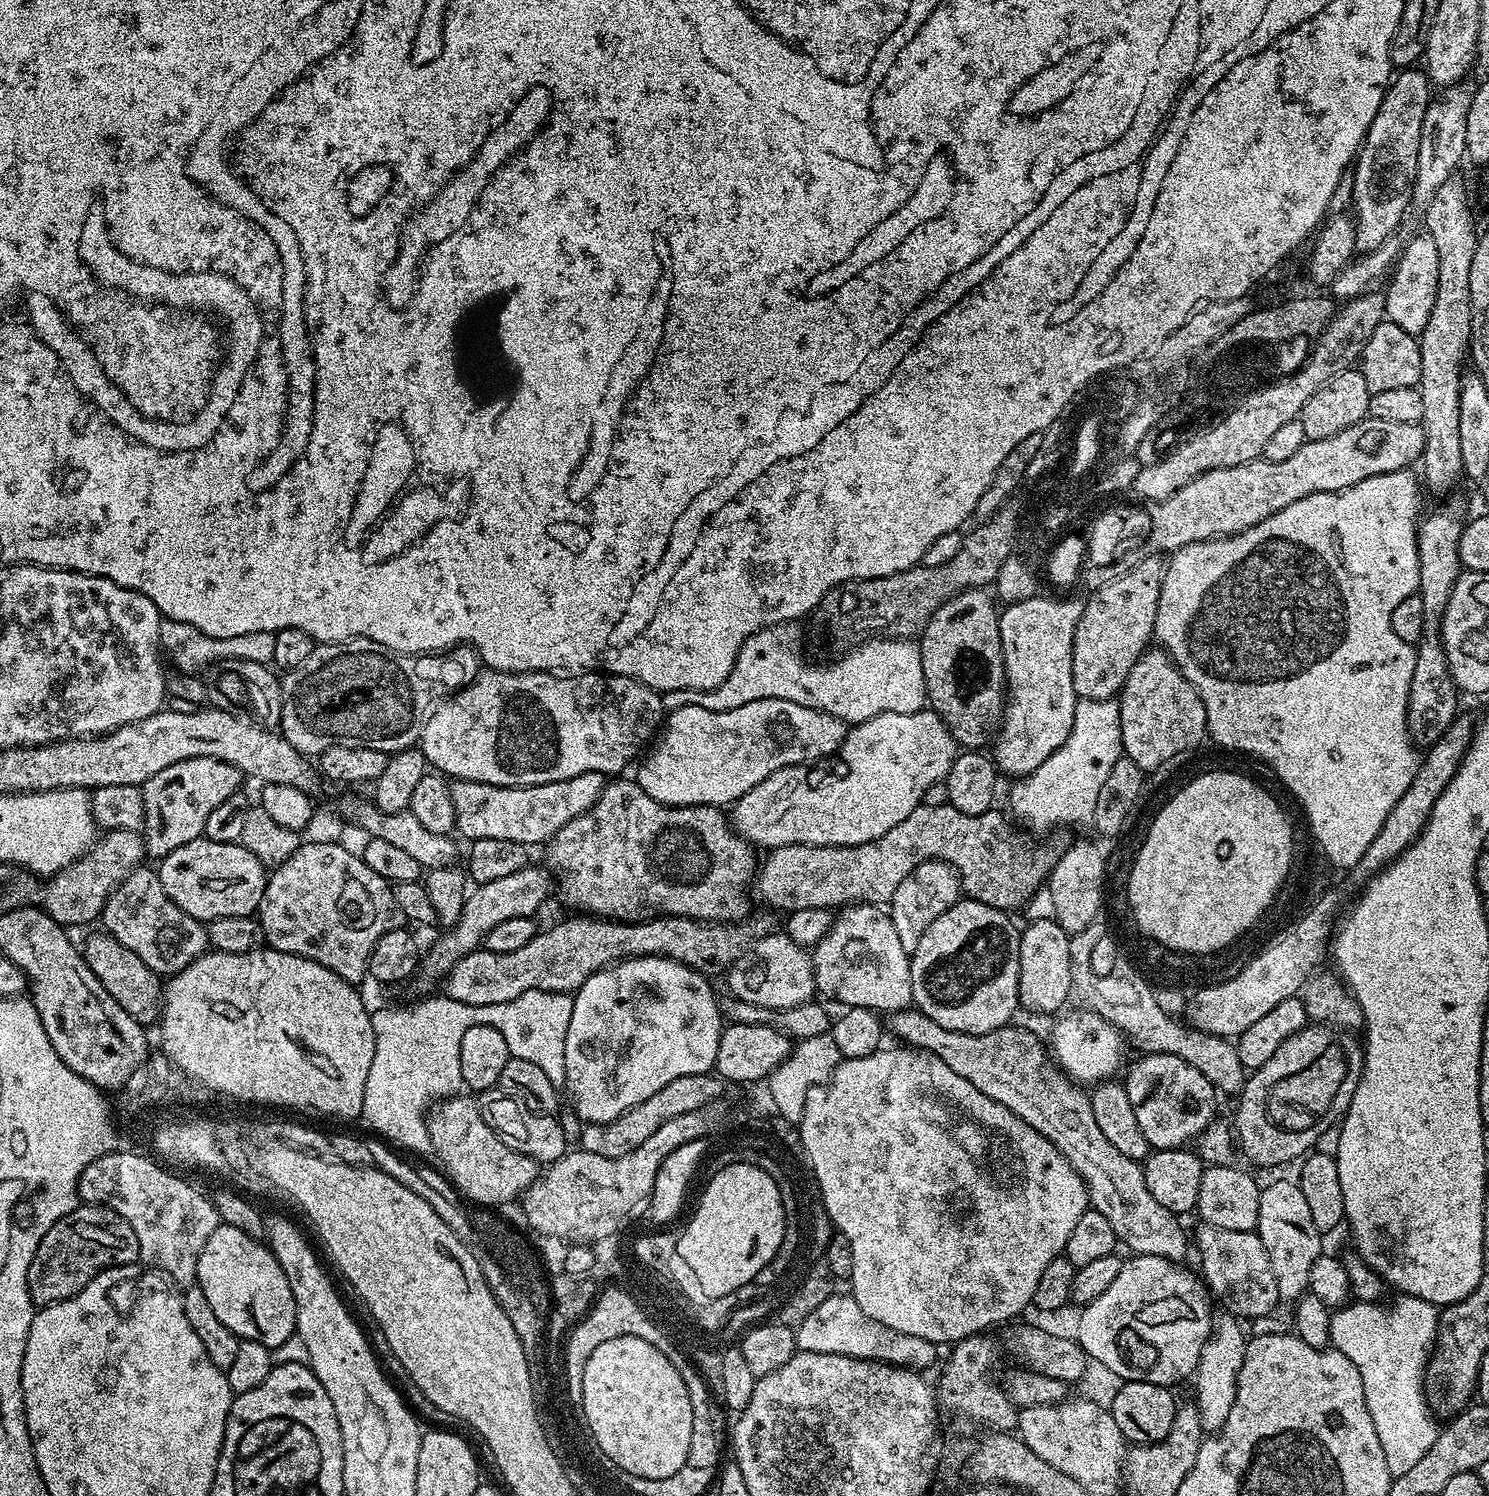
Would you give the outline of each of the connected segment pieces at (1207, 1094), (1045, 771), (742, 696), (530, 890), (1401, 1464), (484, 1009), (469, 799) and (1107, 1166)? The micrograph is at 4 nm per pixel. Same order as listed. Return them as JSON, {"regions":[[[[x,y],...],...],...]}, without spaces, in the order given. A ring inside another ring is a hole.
{"regions":[[[[1150,1053],[1138,1059],[1122,1083],[1149,1149],[1184,1148],[1187,1140],[1195,1141],[1217,1119],[1217,1089],[1201,1070],[1174,1054]]],[[[1077,699],[1074,726],[1066,742],[1062,742],[1062,746],[1058,746],[1038,770],[1019,777],[1009,790],[1007,811],[1010,816],[1012,811],[1011,819],[1021,820],[1032,832],[1048,832],[1059,824],[1087,825],[1094,814],[1098,793],[1120,755],[1119,703],[1115,699]]],[[[795,623],[772,624],[768,628],[750,634],[744,640],[744,645],[738,650],[738,658],[734,662],[734,670],[718,686],[709,692],[698,690],[674,690],[663,693],[660,697],[665,713],[687,704],[706,706],[706,710],[734,710],[738,706],[746,706],[746,702],[758,702],[762,698],[782,698],[790,702],[798,702],[798,706],[810,706],[819,712],[834,714],[834,718],[851,726],[861,724],[863,720],[874,718],[878,714],[893,712],[894,714],[910,714],[921,711],[926,704],[924,690],[924,675],[922,674],[922,658],[920,645],[912,640],[895,638],[873,638],[857,644],[851,650],[845,651],[841,660],[833,664],[807,664],[800,653],[800,632]]],[[[525,866],[522,870],[514,870],[506,878],[497,878],[494,882],[477,884],[464,897],[462,914],[456,924],[447,929],[448,932],[432,948],[432,953],[425,955],[422,960],[423,971],[428,971],[430,975],[443,978],[466,954],[477,951],[484,943],[484,936],[506,918],[526,918],[535,917],[536,911],[544,904],[544,899],[548,895],[553,895],[554,880],[543,867],[532,868]]],[[[1403,1294],[1395,1297],[1389,1308],[1376,1308],[1372,1302],[1349,1302],[1331,1313],[1329,1341],[1362,1374],[1362,1394],[1366,1394],[1366,1410],[1374,1418],[1374,1430],[1378,1430],[1378,1442],[1382,1442],[1382,1454],[1386,1454],[1386,1466],[1393,1478],[1398,1477],[1421,1461],[1422,1456],[1433,1446],[1438,1433],[1437,1417],[1428,1407],[1424,1396],[1424,1367],[1432,1355],[1436,1343],[1436,1323],[1440,1321],[1437,1305],[1422,1298]]],[[[526,990],[526,994],[518,994],[518,998],[514,998],[510,1002],[498,1002],[490,1006],[470,1006],[466,1002],[458,1002],[449,996],[437,994],[437,996],[430,997],[429,1000],[418,1001],[413,1008],[375,1009],[372,1012],[372,1025],[374,1026],[374,1062],[370,1062],[370,1074],[366,1078],[366,1094],[364,1095],[362,1120],[365,1120],[376,1131],[373,1133],[377,1137],[383,1138],[389,1145],[395,1146],[405,1153],[407,1153],[406,1151],[431,1153],[432,1143],[430,1142],[430,1134],[428,1133],[428,1117],[426,1113],[431,1109],[433,1104],[437,1103],[445,1095],[444,1088],[452,1088],[455,1084],[459,1085],[461,1083],[460,1051],[462,1050],[462,1034],[466,1034],[466,1030],[470,1030],[470,1026],[474,1026],[475,1024],[489,1024],[490,1026],[494,1026],[494,1030],[498,1030],[498,1034],[502,1034],[502,1038],[506,1038],[509,1057],[523,1058],[525,1062],[534,1062],[534,1066],[539,1066],[550,1077],[550,1082],[554,1082],[556,1088],[563,1089],[564,1083],[566,1082],[566,1058],[564,1057],[566,1054],[566,1030],[570,1030],[571,1013],[572,996],[569,993],[547,992],[546,990]]],[[[587,772],[578,774],[578,778],[566,778],[562,782],[549,784],[535,784],[519,788],[518,786],[494,786],[486,782],[470,782],[469,780],[452,780],[450,787],[454,800],[454,814],[456,815],[455,831],[465,836],[465,841],[471,842],[482,838],[502,838],[506,842],[518,842],[525,846],[532,844],[543,845],[552,839],[566,822],[578,818],[590,806],[594,806],[596,799],[602,794],[606,783],[605,773]]],[[[915,1006],[904,1008],[901,1012],[893,1012],[886,1020],[887,1031],[891,1035],[893,1032],[900,1039],[897,1041],[942,1058],[942,1062],[946,1062],[946,1066],[950,1066],[954,1074],[966,1078],[970,1086],[978,1086],[978,1090],[982,1090],[986,1098],[994,1098],[994,1102],[1002,1102],[1006,1110],[1018,1114],[1018,1118],[1022,1118],[1027,1124],[1034,1126],[1034,1130],[1041,1132],[1047,1140],[1054,1142],[1054,1146],[1068,1159],[1082,1178],[1088,1191],[1090,1207],[1098,1210],[1098,1214],[1102,1214],[1110,1222],[1117,1241],[1123,1247],[1125,1244],[1129,1248],[1127,1250],[1129,1253],[1137,1256],[1165,1256],[1173,1262],[1183,1261],[1183,1256],[1190,1252],[1190,1236],[1189,1233],[1188,1236],[1184,1233],[1184,1228],[1180,1225],[1181,1217],[1177,1213],[1166,1210],[1166,1206],[1161,1206],[1154,1199],[1154,1194],[1146,1190],[1146,1178],[1141,1161],[1126,1158],[1126,1154],[1121,1154],[1102,1135],[1098,1122],[1094,1122],[1091,1095],[1053,1063],[1045,1041],[1043,1044],[1034,1033],[1016,1027],[990,1030],[990,1034],[962,1034],[954,1030],[946,1030],[946,1026],[938,1026],[938,1022],[926,1018],[926,1014],[922,1014]]]]}

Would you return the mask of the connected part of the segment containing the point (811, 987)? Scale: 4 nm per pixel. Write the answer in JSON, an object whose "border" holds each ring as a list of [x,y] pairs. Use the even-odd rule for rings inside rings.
{"border":[[[773,930],[752,945],[726,973],[733,997],[754,1006],[779,1010],[809,1003],[817,995],[812,954],[805,945],[794,942],[783,930]]]}

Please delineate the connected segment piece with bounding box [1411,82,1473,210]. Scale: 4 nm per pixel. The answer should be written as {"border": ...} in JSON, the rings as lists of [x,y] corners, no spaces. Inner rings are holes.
{"border":[[[1456,83],[1447,87],[1444,98],[1433,99],[1427,108],[1423,119],[1422,131],[1419,135],[1418,167],[1415,170],[1415,182],[1412,187],[1411,205],[1418,210],[1427,208],[1431,198],[1438,192],[1438,188],[1449,177],[1455,175],[1458,164],[1463,162],[1466,148],[1466,115],[1469,114],[1473,89],[1467,83]]]}

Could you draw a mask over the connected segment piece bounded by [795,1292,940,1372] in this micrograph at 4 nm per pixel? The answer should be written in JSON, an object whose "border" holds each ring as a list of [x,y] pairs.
{"border":[[[834,1292],[830,1298],[826,1298],[822,1305],[818,1306],[798,1329],[795,1329],[795,1334],[796,1346],[801,1352],[854,1356],[896,1367],[913,1366],[913,1369],[919,1372],[932,1367],[940,1352],[936,1344],[927,1342],[924,1338],[901,1334],[882,1326],[881,1323],[869,1320],[858,1306],[857,1300],[846,1292],[844,1294]]]}

